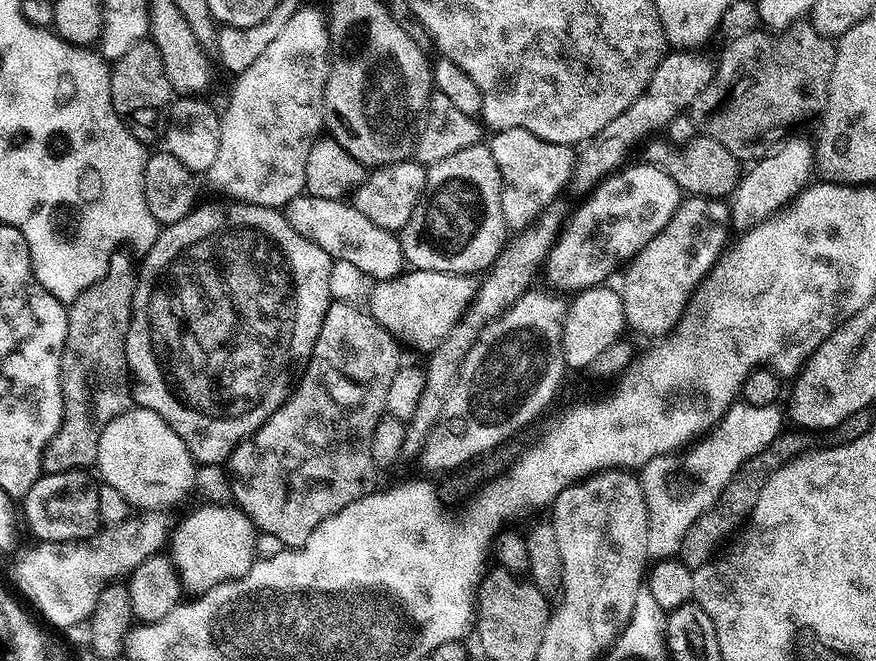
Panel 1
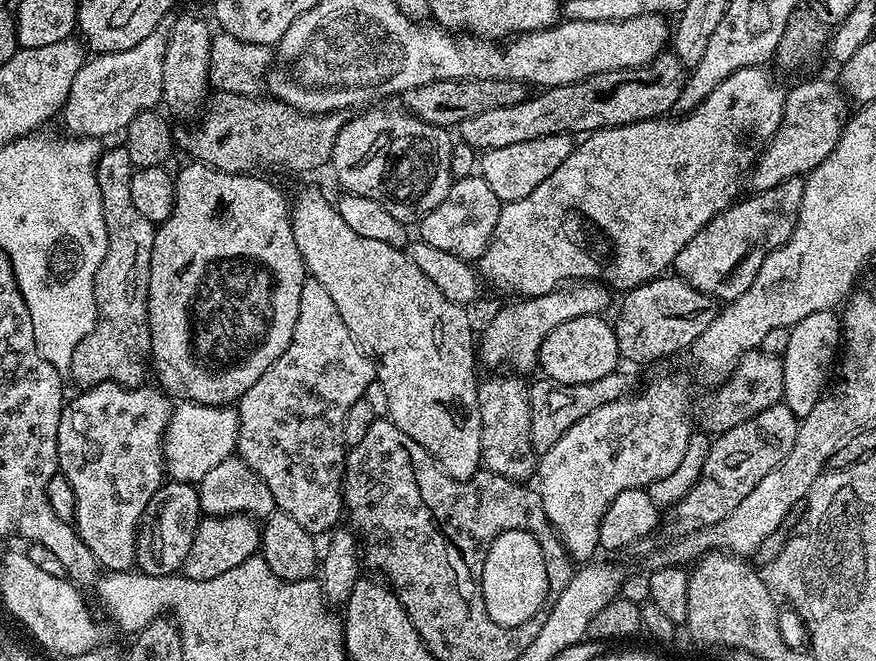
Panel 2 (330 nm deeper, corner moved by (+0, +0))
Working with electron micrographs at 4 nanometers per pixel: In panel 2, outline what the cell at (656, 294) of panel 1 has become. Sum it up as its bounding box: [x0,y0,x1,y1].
[675,176,804,302]

